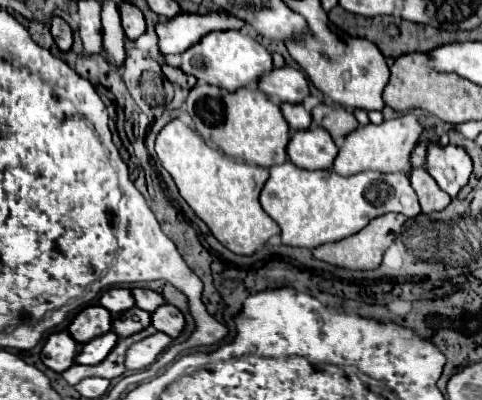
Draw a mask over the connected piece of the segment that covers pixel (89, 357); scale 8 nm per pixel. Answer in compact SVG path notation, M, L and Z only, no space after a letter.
M107 332L99 338L93 338L91 342L81 346L75 362L77 364L99 364L113 350L117 340L119 340L119 336L115 332Z

